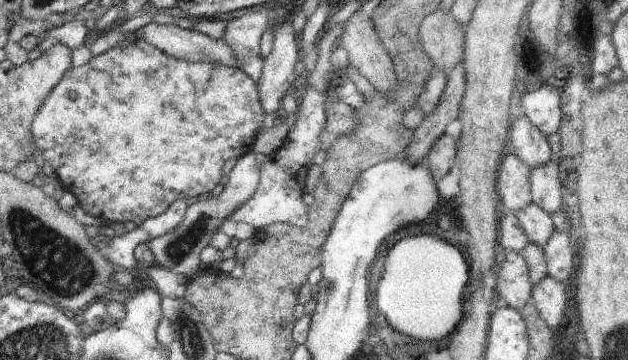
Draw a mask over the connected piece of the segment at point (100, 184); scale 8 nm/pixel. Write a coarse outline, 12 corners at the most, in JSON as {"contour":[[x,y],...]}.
{"contour":[[140,41],[31,124],[89,215],[210,195],[265,112],[235,66]]}

